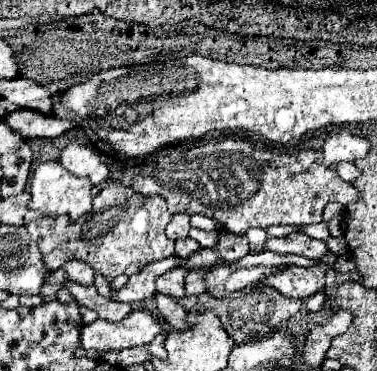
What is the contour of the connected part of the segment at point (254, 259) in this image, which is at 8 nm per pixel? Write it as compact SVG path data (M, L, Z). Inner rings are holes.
M264 251L259 254L248 254L239 260L239 262L235 262L235 268L245 268L258 265L279 266L283 264L307 268L316 265L317 262L294 254L280 255L271 251Z

